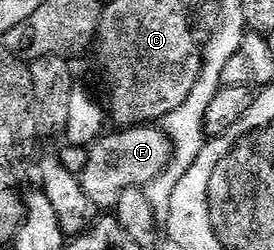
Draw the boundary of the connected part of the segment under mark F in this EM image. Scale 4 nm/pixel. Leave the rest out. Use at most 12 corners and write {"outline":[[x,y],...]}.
{"outline":[[159,127],[101,135],[78,174],[97,210],[166,170]]}

